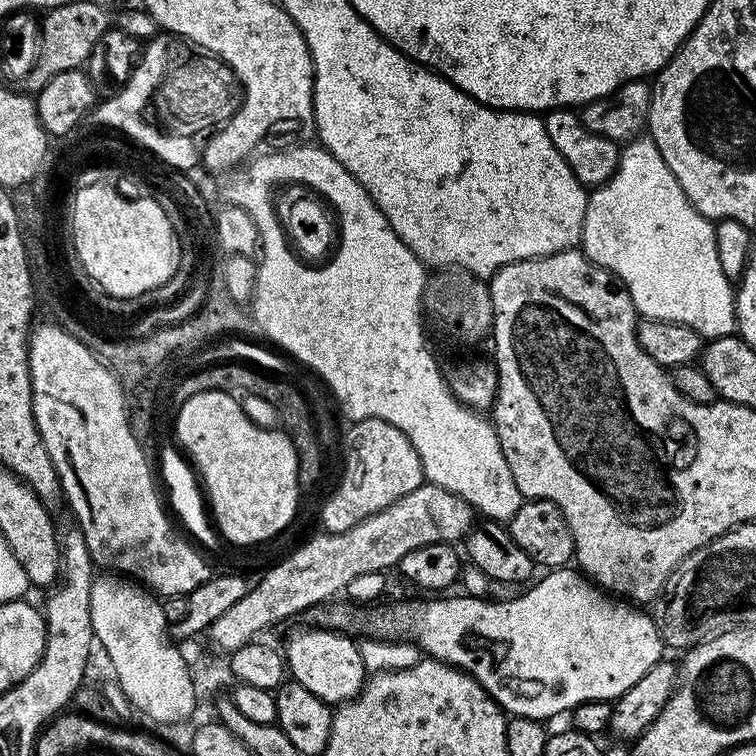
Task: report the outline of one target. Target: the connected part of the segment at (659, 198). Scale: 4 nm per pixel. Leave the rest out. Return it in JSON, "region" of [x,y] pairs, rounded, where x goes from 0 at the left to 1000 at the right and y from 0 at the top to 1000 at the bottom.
{"region":[[[843,183],[824,192],[813,230],[779,258],[770,332],[783,348],[803,354],[824,374],[848,419],[906,429],[929,447],[967,444],[974,439],[971,376],[955,362],[943,292],[931,290],[907,262],[897,235],[886,230],[886,220],[881,220],[862,184]]]}

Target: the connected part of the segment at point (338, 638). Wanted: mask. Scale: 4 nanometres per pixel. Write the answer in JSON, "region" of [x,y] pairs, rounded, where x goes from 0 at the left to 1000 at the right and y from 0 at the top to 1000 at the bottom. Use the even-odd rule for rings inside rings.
{"region":[[[414,831],[389,840],[378,856],[378,884],[385,898],[394,901],[410,918],[421,918],[435,934],[460,930],[481,911],[484,885],[476,853],[464,840],[438,832]]]}

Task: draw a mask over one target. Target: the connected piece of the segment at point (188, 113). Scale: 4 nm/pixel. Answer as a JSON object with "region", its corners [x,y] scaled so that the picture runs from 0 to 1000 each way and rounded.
{"region":[[[279,71],[259,73],[265,74],[241,81],[234,90],[231,86],[218,99],[204,128],[204,143],[206,138],[206,148],[213,159],[210,163],[224,176],[234,180],[258,181],[259,175],[274,176],[295,165],[307,157],[307,152],[317,144],[317,136],[323,134],[317,106],[299,82]]]}

